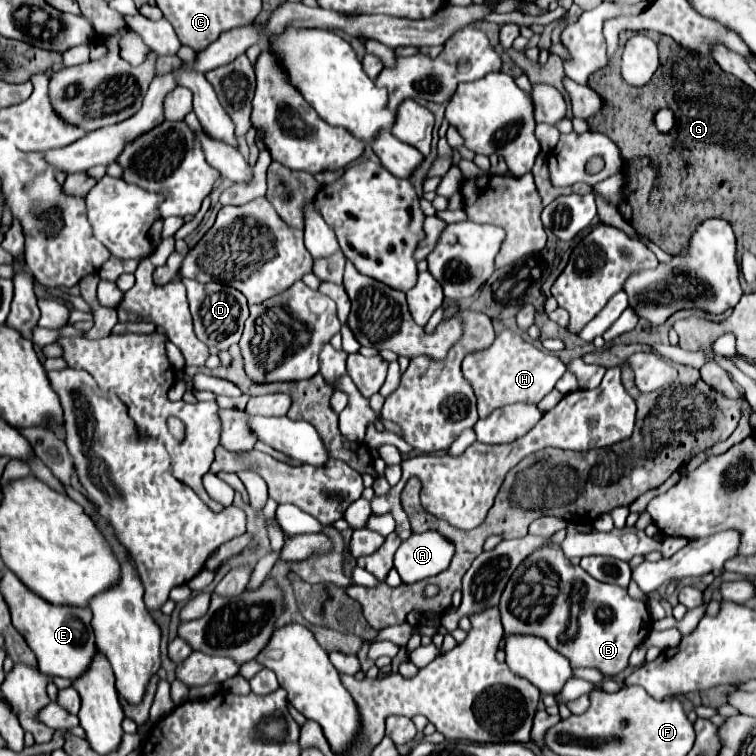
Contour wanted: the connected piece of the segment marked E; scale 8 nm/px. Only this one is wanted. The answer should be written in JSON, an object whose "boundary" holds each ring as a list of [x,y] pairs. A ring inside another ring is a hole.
{"boundary":[[[5,571],[1,579],[1,593],[11,609],[11,619],[15,629],[25,637],[27,645],[37,655],[39,671],[49,677],[65,677],[69,681],[79,679],[91,665],[97,647],[91,627],[91,611],[79,607],[59,607],[51,605],[31,589],[27,589],[13,571]]]}

